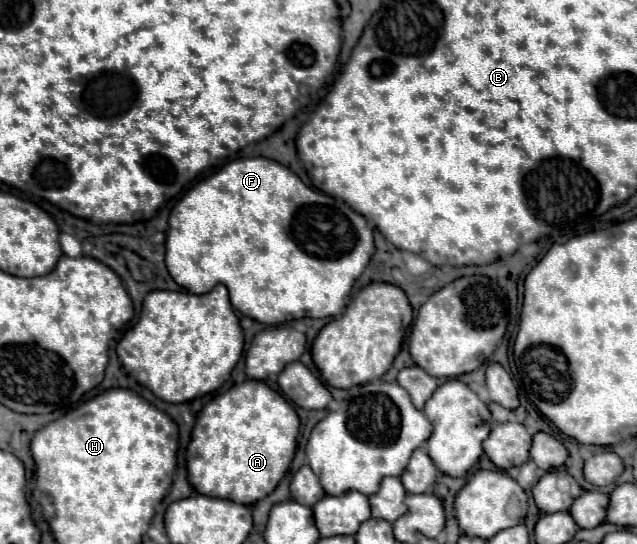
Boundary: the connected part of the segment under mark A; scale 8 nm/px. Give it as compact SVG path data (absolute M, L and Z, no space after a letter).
M246 380L238 386L232 386L228 392L212 398L196 418L196 424L192 428L192 440L186 448L188 482L198 494L226 498L244 506L252 506L254 502L268 496L288 472L296 452L298 428L300 420L296 410L284 400L282 394L274 392L264 382Z

